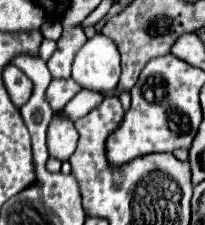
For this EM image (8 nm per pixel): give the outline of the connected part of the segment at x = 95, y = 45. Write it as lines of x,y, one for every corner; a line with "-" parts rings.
104,34
88,38
74,58
72,78
88,90
114,90
120,78
120,52
116,42

